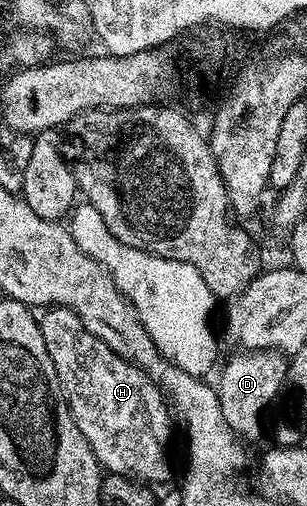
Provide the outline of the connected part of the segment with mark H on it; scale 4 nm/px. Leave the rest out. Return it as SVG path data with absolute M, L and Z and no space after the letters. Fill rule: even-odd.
M52 307L43 310L40 322L44 345L48 345L48 357L52 357L52 365L56 369L56 377L72 413L72 421L76 421L80 433L84 433L86 443L98 459L103 472L125 475L131 481L141 481L146 485L168 482L170 463L166 460L166 450L170 447L170 434L176 431L176 427L162 388L135 363L120 357L100 337L84 329L80 317L68 308Z

